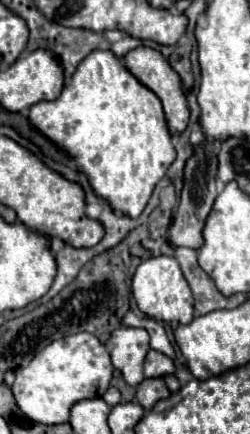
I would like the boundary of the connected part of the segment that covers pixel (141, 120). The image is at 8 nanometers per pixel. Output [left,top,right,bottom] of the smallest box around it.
[28,51,176,219]

